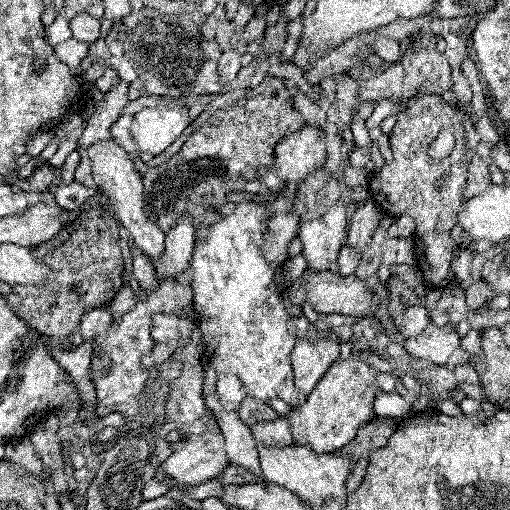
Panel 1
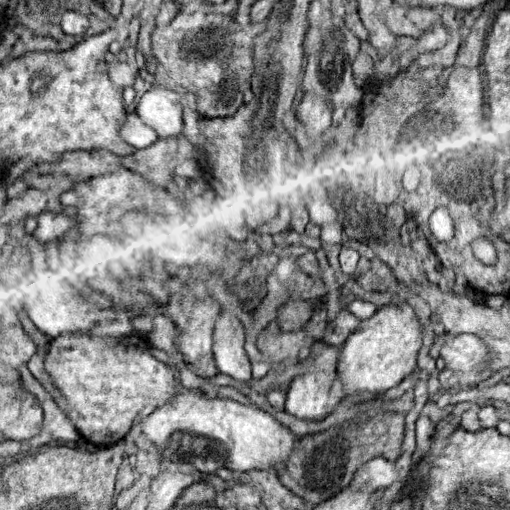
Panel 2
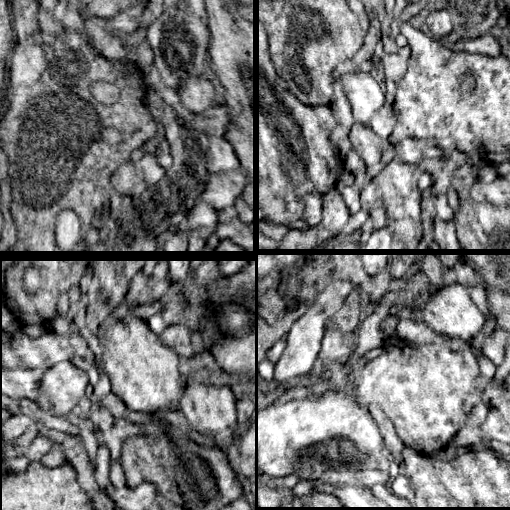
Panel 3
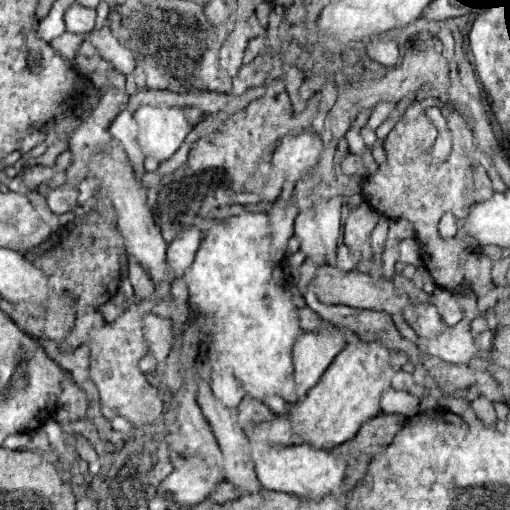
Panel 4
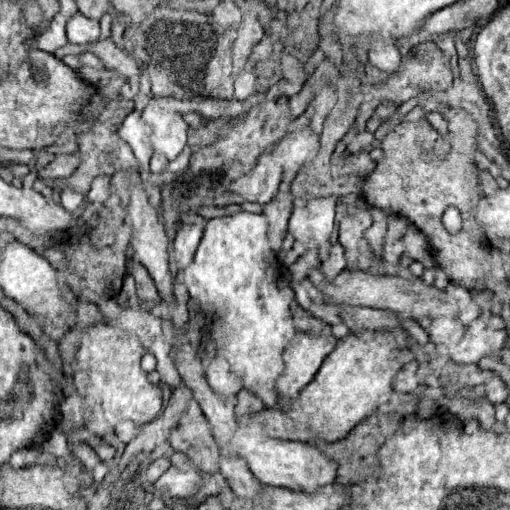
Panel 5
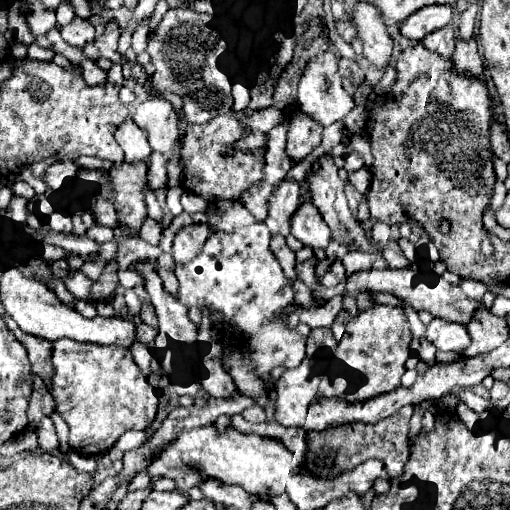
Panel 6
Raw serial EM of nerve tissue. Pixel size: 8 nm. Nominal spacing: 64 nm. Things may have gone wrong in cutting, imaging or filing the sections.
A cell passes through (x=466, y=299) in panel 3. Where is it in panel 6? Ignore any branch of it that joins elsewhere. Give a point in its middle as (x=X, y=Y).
(x=36, y=309)

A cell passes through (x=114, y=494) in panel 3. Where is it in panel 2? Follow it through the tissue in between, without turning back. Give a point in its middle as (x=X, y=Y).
(x=377, y=471)

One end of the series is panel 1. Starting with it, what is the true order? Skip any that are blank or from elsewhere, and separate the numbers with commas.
1, 4, 5, 6, 2, 3

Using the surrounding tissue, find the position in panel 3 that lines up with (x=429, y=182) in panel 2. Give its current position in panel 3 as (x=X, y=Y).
(x=78, y=180)

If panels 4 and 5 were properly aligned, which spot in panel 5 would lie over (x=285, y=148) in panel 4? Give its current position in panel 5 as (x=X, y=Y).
(x=282, y=150)

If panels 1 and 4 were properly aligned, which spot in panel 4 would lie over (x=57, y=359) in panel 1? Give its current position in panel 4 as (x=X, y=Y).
(x=58, y=361)

